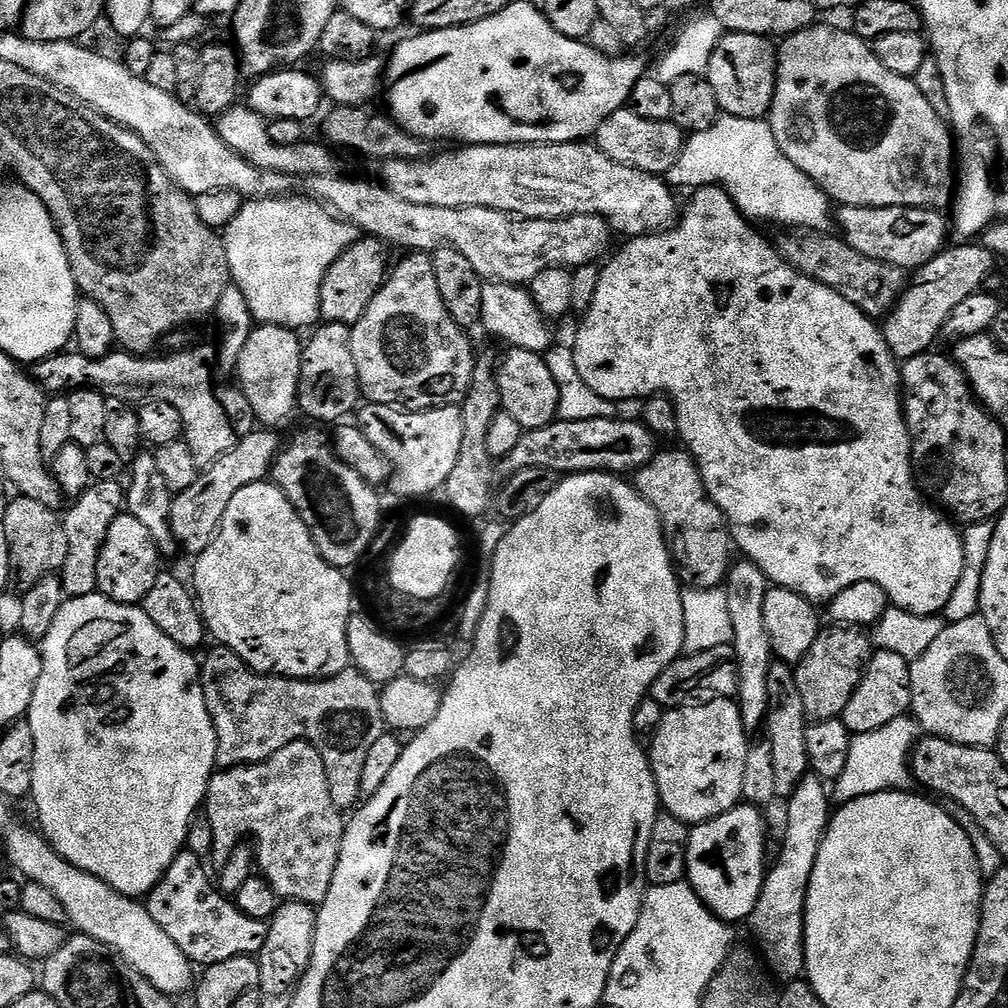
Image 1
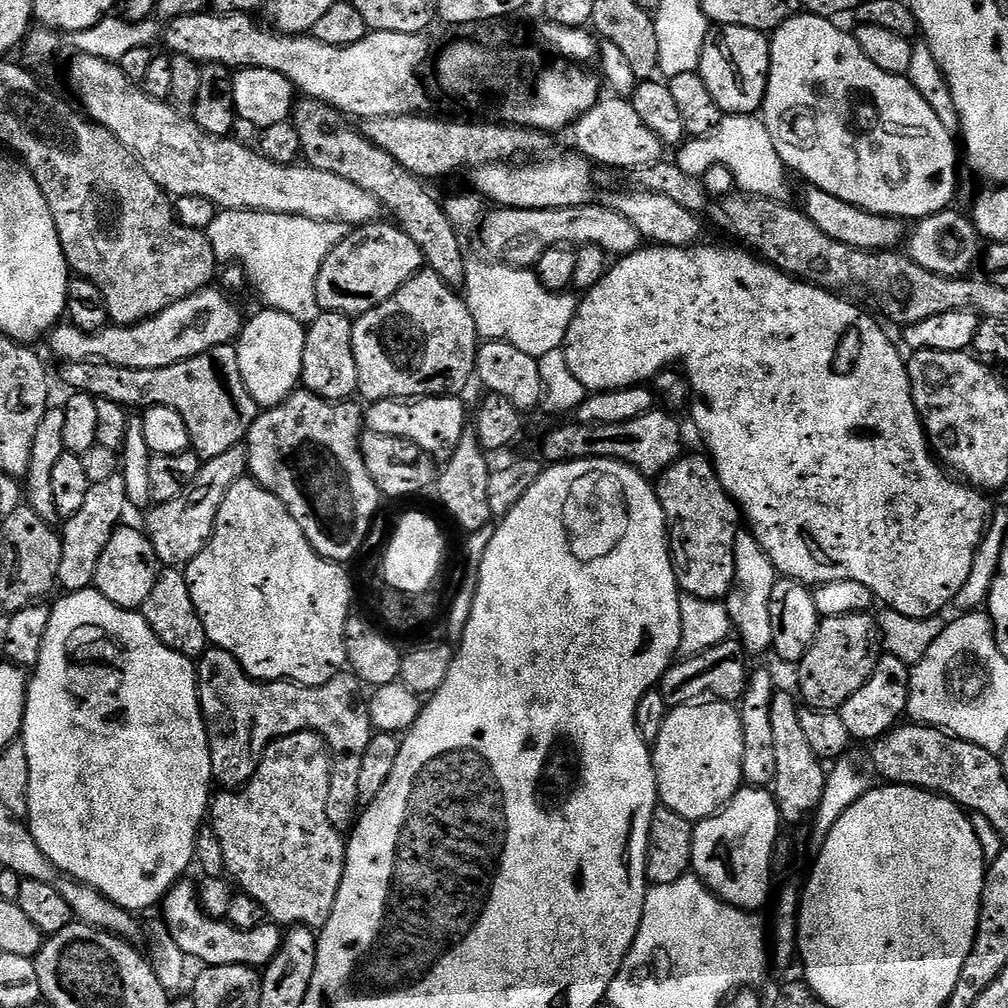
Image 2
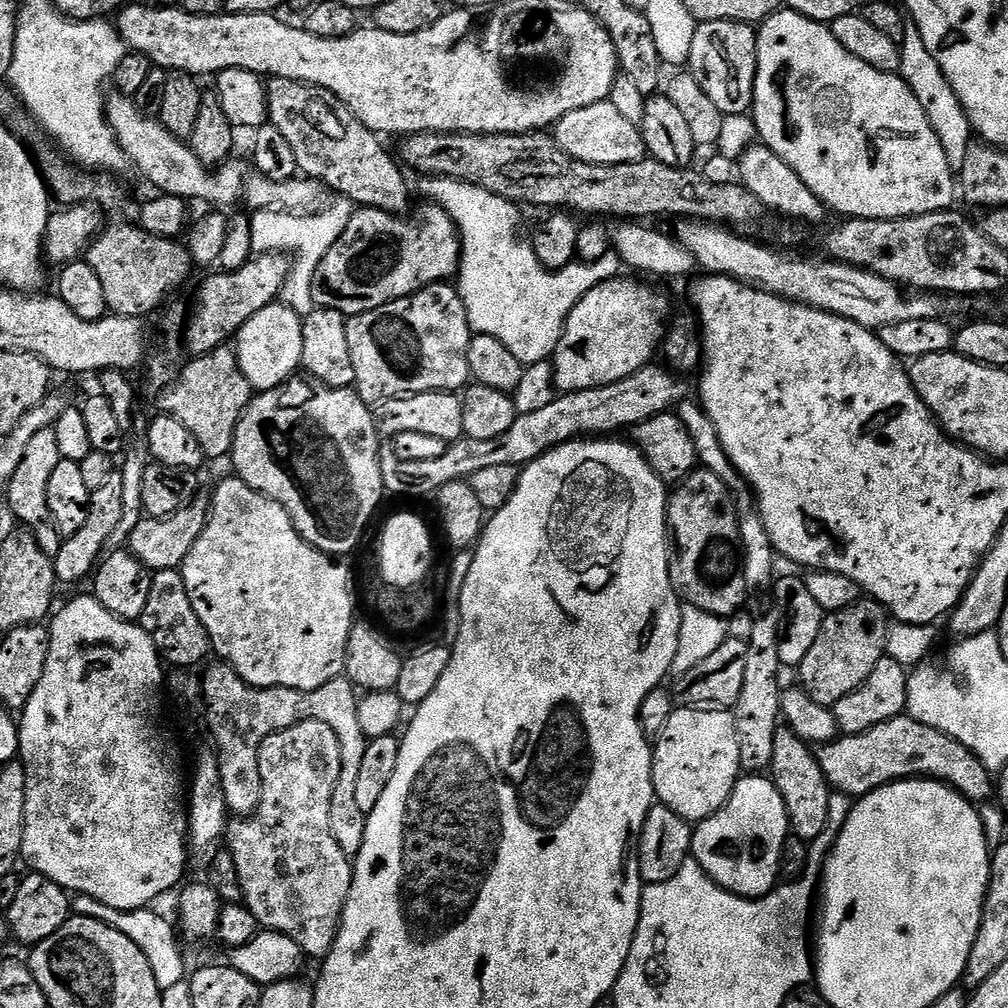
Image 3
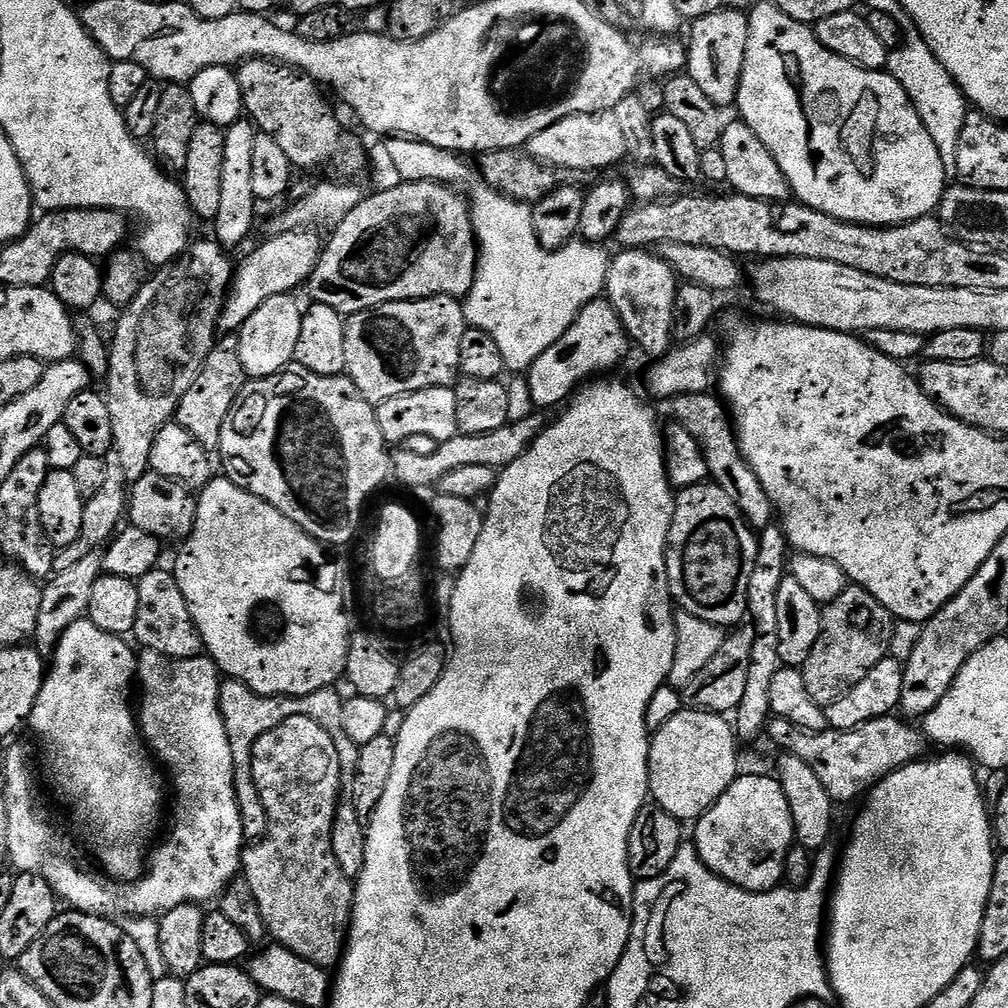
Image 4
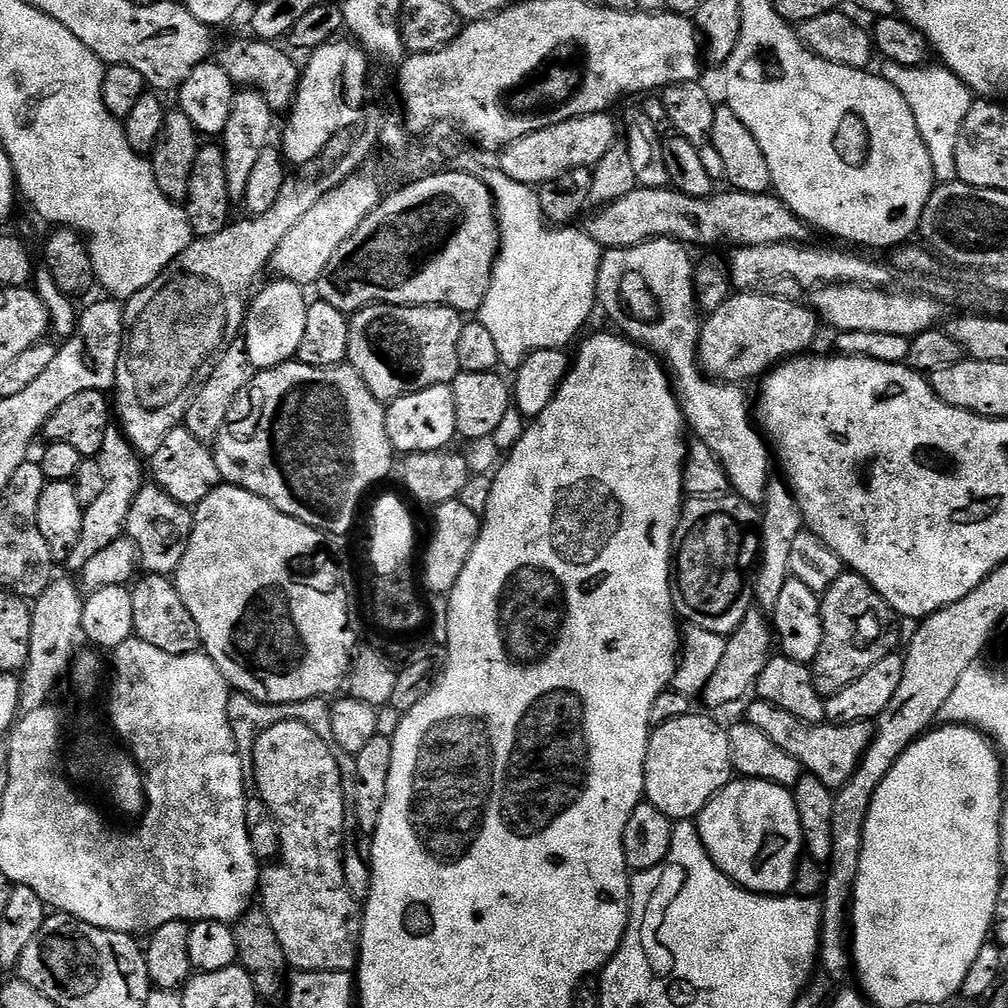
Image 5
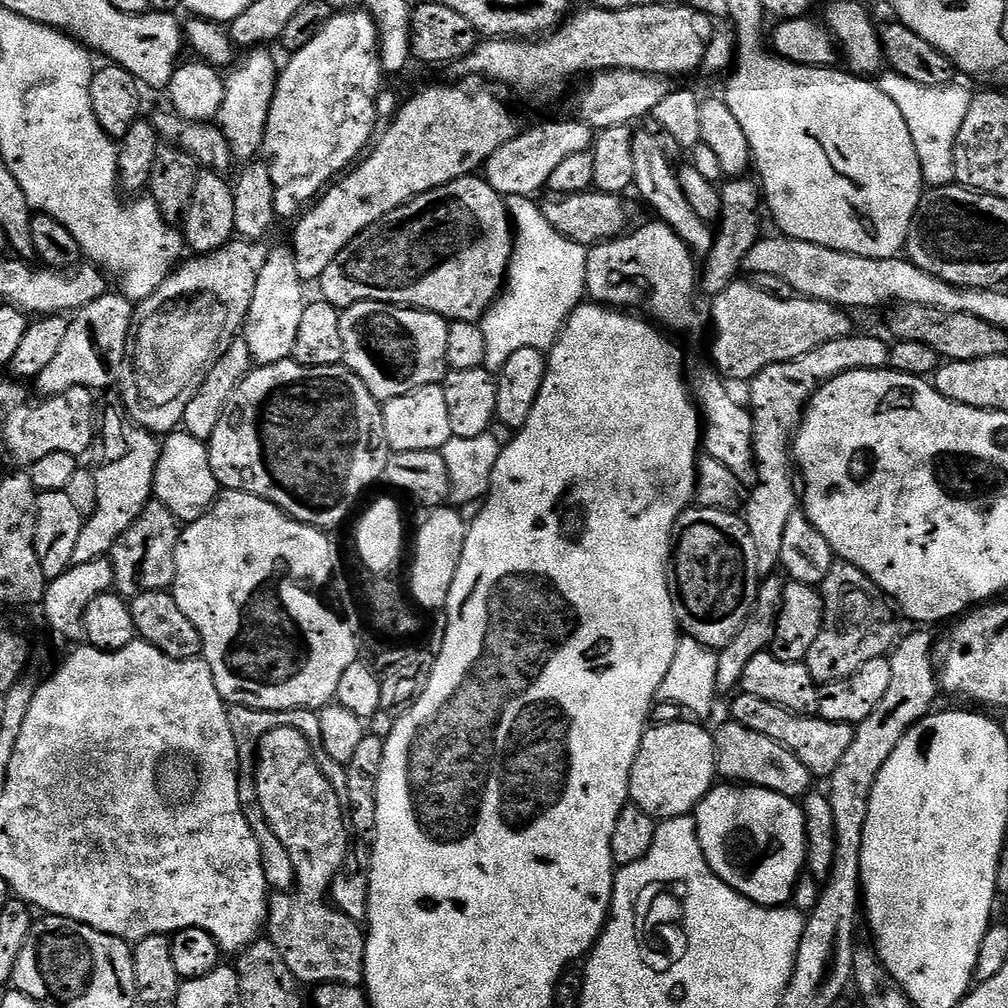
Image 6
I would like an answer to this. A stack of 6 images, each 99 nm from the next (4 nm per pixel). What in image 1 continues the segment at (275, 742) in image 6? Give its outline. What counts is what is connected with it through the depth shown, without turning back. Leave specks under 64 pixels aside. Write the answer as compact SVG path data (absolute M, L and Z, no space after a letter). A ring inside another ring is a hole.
M295 740L293 744L286 744L282 750L278 750L278 754L274 754L270 758L266 758L257 764L243 764L237 768L226 768L213 772L210 782L208 783L208 794L206 797L206 815L210 818L210 826L214 830L214 846L212 847L211 863L216 863L216 866L222 866L230 858L230 854L234 849L245 839L245 832L248 828L254 845L254 851L257 859L257 869L261 875L277 894L279 899L289 901L294 900L304 904L318 906L322 904L326 898L326 894L330 890L330 882L334 878L334 870L337 868L338 858L341 854L342 838L344 837L347 823L343 813L334 804L334 800L330 795L329 779L326 778L325 762L318 754L318 750L314 745L308 743L307 740Z

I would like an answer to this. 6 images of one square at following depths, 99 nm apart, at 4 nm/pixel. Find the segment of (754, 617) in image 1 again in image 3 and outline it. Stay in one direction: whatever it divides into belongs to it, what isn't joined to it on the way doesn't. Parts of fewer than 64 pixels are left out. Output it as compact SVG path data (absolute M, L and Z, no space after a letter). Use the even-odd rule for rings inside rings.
M695 399L683 400L678 409L680 421L686 426L686 434L694 441L697 461L702 465L703 471L710 474L718 474L722 482L728 487L732 496L732 503L736 510L736 521L740 527L740 547L742 549L742 567L744 570L744 583L749 589L764 588L773 583L772 571L776 568L777 553L774 551L770 538L766 534L766 528L760 517L760 510L756 507L756 497L744 479L740 477L740 471L730 462L726 450L722 450L722 442L718 438L718 430L714 430L714 422L704 413L703 407Z

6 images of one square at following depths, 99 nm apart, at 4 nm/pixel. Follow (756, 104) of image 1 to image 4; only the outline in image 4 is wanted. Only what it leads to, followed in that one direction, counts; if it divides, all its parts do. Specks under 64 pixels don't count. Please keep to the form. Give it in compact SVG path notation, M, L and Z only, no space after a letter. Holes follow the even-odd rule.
M724 9L704 15L691 23L690 42L686 51L686 74L693 78L706 96L721 108L731 107L740 89L742 66L745 64L746 46L749 42L749 20L741 9Z

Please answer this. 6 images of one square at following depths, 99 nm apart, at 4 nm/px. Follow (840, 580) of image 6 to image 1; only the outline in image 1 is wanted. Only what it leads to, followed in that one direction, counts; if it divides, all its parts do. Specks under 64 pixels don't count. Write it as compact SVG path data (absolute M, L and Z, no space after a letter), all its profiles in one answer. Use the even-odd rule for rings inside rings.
M847 626L831 627L825 627L816 635L814 646L810 646L806 658L802 658L794 668L802 706L806 706L806 714L812 722L843 717L846 702L850 702L850 694L854 694L874 651L867 631Z

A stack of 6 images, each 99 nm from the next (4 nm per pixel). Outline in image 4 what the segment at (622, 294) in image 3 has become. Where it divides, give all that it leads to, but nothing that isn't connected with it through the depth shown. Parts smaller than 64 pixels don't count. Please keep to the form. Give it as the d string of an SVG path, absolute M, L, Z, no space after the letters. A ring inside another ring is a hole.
M607 299L590 302L582 314L578 314L574 326L570 326L570 330L566 330L566 334L562 334L562 338L558 338L558 342L554 342L554 346L550 346L550 350L546 350L546 354L542 354L542 358L534 361L528 369L526 379L535 407L544 410L541 408L563 405L585 382L611 373L608 372L611 368L618 367L628 348L628 331Z

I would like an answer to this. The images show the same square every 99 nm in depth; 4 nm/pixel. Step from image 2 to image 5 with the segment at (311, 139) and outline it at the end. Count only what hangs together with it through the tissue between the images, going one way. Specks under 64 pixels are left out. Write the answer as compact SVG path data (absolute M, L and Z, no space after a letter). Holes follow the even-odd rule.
M247 39L232 40L229 44L222 45L221 48L219 45L214 56L215 63L219 64L222 70L226 70L233 85L244 90L260 92L264 101L272 108L273 113L287 113L296 96L301 69L298 64L296 68L295 62L287 56L289 53L283 47L279 48L281 46L279 43L271 40Z

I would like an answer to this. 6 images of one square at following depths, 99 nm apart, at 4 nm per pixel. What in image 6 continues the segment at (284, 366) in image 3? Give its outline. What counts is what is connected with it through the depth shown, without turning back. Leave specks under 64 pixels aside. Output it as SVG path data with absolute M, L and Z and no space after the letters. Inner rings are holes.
M273 245L267 254L266 263L258 274L258 284L254 290L244 327L244 339L250 346L251 356L257 365L273 364L292 356L297 342L302 311L306 306L304 284L298 274L297 260L291 245Z

